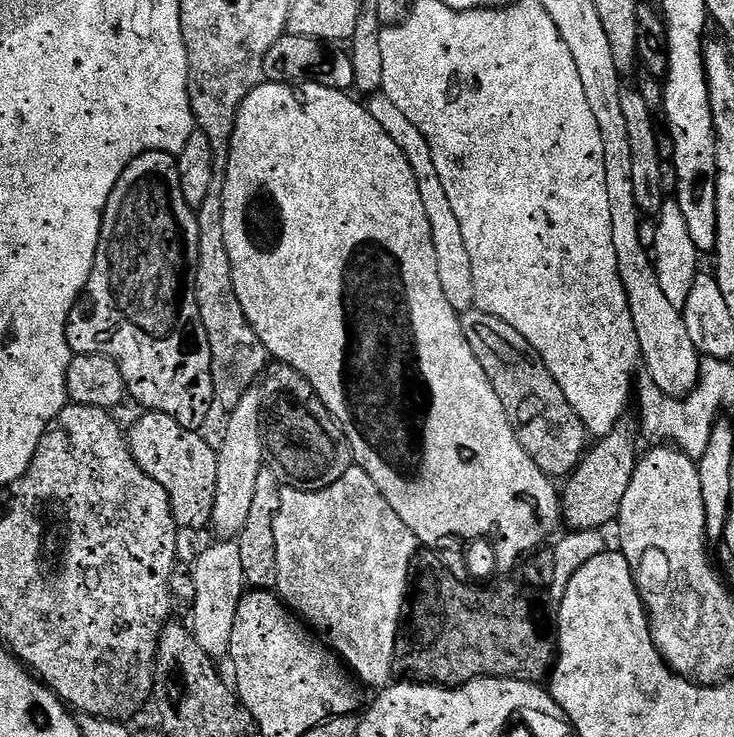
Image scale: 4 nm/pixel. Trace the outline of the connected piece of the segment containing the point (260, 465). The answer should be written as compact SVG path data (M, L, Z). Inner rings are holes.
M259 387L246 390L242 402L227 413L224 441L218 444L218 490L214 498L211 527L217 528L224 538L239 537L242 526L246 526L246 517L250 515L250 506L254 503L254 490L258 487L258 474L266 467L264 429L260 419L263 397Z

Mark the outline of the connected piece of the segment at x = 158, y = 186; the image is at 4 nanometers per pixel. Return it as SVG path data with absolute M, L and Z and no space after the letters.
M147 152L142 154L137 160L130 162L130 166L126 166L122 178L118 178L118 182L110 194L110 202L106 202L100 222L100 241L98 242L92 273L80 299L76 301L76 305L70 310L68 325L66 326L66 338L73 353L86 356L109 356L118 366L118 370L122 370L127 395L131 399L133 396L141 404L141 409L170 414L170 418L174 418L182 426L193 430L203 429L203 424L207 422L212 408L214 409L210 342L206 338L206 326L202 326L202 314L196 297L196 267L198 266L199 249L196 212L188 205L182 194L182 182L178 174L176 156L170 152Z

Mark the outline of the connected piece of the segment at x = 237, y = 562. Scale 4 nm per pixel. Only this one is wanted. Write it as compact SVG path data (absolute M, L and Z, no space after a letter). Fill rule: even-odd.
M235 542L212 544L192 568L194 582L197 583L197 597L190 613L192 636L206 650L213 660L220 662L230 650L230 634L234 634L234 614L238 614L240 599L244 597L246 585L242 574L242 558Z

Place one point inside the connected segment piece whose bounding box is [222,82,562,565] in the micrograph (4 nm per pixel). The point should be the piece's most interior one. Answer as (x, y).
(330, 249)

